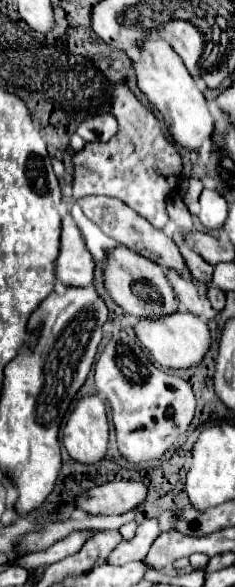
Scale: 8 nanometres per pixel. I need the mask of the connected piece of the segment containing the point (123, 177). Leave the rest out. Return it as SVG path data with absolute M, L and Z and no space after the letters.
M113 83L111 89L111 115L119 123L119 131L115 133L115 139L109 139L107 143L87 143L81 151L73 153L73 197L81 199L87 195L109 195L117 197L123 203L127 203L133 211L137 211L141 217L145 217L153 227L163 229L169 223L169 215L165 209L165 199L173 197L179 189L179 181L183 177L183 157L179 155L175 143L165 137L161 129L161 121L157 119L155 111L147 105L143 105L127 85Z

